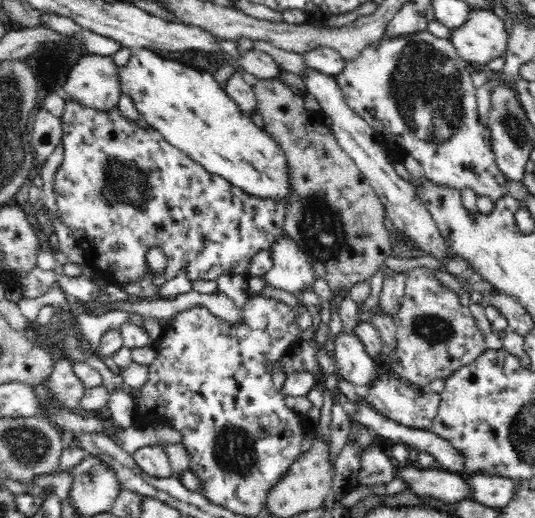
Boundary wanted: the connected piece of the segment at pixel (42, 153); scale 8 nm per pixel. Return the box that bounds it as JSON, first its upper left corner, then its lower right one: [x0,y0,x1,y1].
[30,107,62,164]

